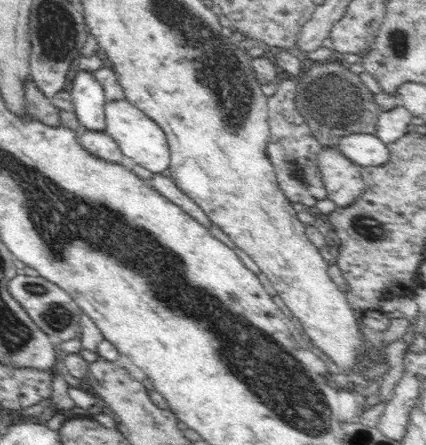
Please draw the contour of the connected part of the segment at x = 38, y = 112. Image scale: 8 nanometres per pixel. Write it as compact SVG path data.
M30 77L24 84L24 99L26 99L24 112L29 116L48 126L60 126L59 109L51 104L47 96L40 92L40 89L37 88L36 83Z

